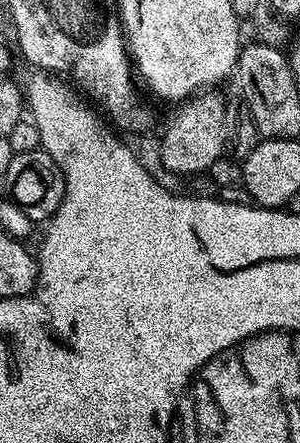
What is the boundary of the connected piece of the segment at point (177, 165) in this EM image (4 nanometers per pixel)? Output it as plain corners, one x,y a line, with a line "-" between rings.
202,90
197,94
189,97
185,102
179,103
177,105
178,113
171,118
170,121
166,124
166,133
161,133
160,139
162,141
162,152
163,152
163,162
168,169
177,172
179,176
183,178
189,178
193,172
202,172
205,173
211,166
212,162
216,162
221,158
226,152
226,105
228,103
227,97
222,97
218,90

